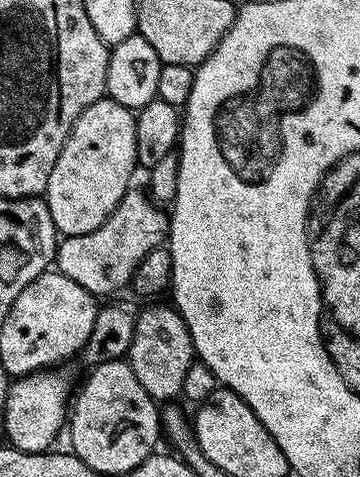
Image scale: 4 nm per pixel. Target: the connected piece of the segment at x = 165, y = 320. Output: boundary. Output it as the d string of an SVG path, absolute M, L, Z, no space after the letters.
M158 303L155 307L143 306L139 310L128 362L132 373L136 373L136 381L144 385L144 389L155 401L174 401L181 396L184 373L188 373L195 359L188 325L184 325L180 313L174 310L173 306L166 304L165 307L164 304Z

